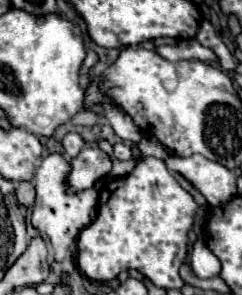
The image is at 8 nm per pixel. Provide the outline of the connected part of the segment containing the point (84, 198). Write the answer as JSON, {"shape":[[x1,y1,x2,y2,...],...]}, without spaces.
{"shape":[[48,177,36,185,36,203,32,209,32,225,52,243,52,247,56,251,54,259,57,262,62,262,66,257,75,257,77,253,76,237,90,223,90,213,96,205,96,199,98,199,96,189,86,189,82,193,68,195,64,177]]}

